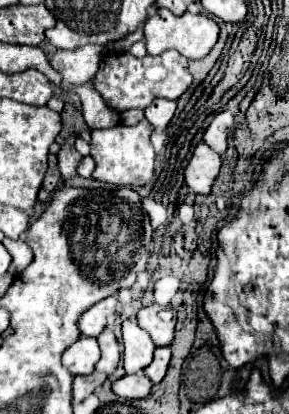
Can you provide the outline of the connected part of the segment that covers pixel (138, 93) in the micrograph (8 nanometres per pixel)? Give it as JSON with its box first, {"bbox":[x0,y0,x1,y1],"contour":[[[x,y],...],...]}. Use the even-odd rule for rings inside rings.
{"bbox":[92,51,192,113],"contour":[[[166,51],[156,57],[146,55],[142,59],[134,57],[132,53],[110,53],[100,61],[100,69],[94,75],[92,83],[94,89],[102,95],[104,103],[116,113],[124,113],[132,107],[144,109],[158,97],[176,101],[192,85],[192,75],[178,61],[180,61],[178,51]]]}

